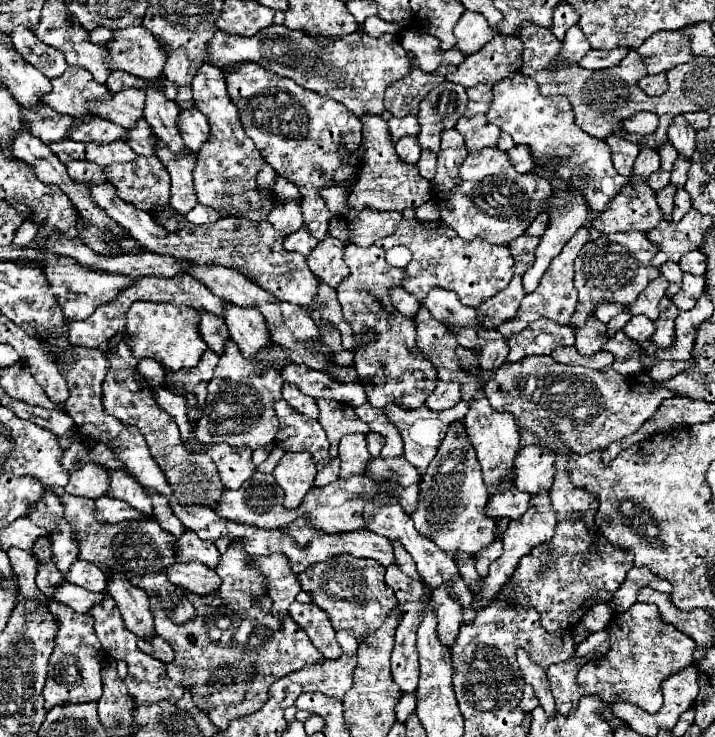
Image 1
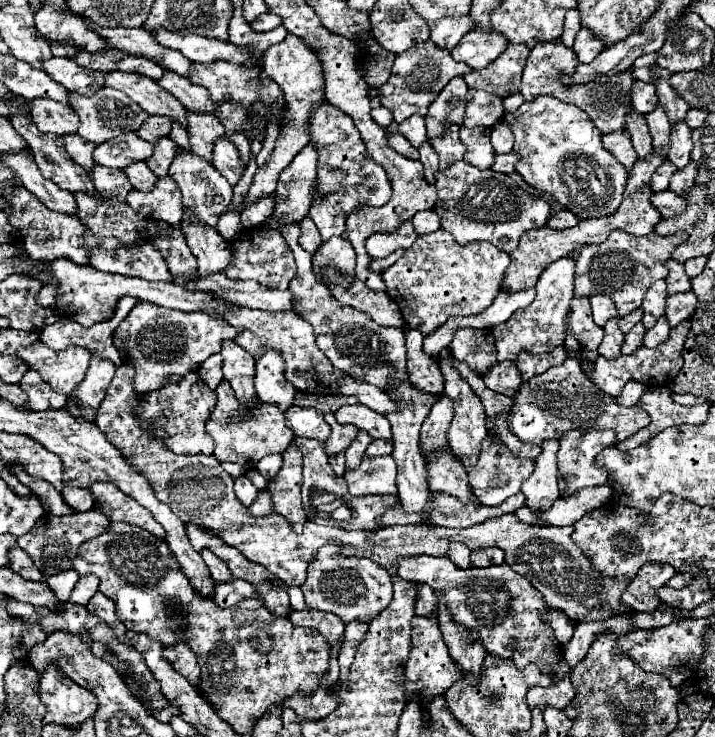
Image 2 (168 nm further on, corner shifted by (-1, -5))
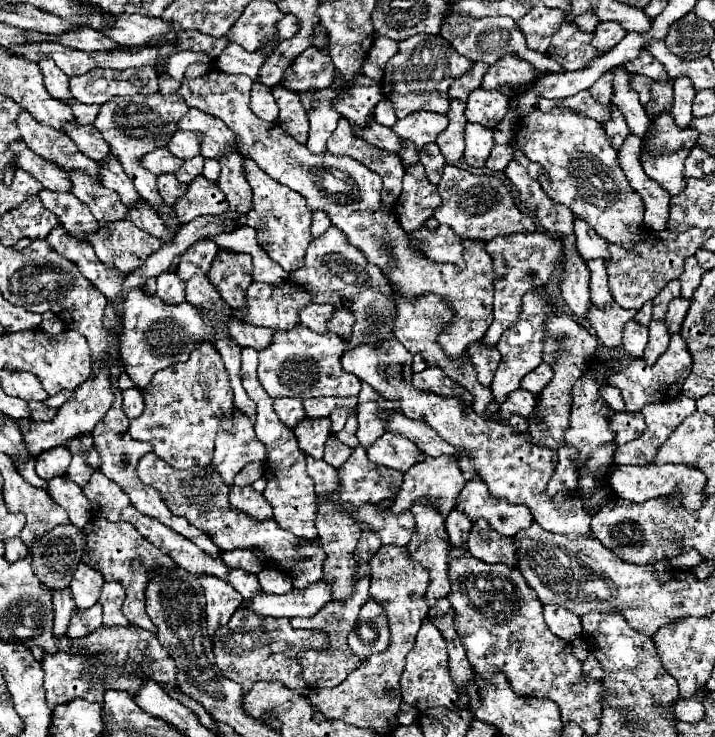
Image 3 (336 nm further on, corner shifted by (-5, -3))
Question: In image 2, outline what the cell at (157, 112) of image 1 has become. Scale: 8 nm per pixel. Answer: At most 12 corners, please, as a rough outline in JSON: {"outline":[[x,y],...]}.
{"outline":[[182,153],[170,177],[184,209],[216,227],[232,201],[230,183],[194,153]]}

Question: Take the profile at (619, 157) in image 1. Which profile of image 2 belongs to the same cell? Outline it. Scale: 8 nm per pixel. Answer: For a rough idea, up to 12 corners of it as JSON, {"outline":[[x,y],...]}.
{"outline":[[630,133],[602,135],[602,145],[626,169],[638,159]]}

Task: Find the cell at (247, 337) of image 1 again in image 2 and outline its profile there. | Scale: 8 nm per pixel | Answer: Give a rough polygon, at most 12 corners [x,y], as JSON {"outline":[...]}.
{"outline":[[260,349],[256,393],[262,403],[286,411],[294,387],[284,377],[278,351]]}

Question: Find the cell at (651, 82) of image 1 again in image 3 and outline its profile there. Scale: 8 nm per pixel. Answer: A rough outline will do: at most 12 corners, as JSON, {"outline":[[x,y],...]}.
{"outline":[[636,75],[630,81],[644,105],[650,101],[650,77]]}

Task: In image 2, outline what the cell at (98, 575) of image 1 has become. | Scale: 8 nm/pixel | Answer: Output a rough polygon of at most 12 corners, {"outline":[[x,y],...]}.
{"outline":[[82,575],[70,603],[86,605],[98,591],[98,577]]}

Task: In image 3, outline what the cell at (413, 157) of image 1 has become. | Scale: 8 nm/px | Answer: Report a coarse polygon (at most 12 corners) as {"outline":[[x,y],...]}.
{"outline":[[372,121],[368,129],[356,125],[358,137],[370,145],[398,155],[404,139],[390,127]]}

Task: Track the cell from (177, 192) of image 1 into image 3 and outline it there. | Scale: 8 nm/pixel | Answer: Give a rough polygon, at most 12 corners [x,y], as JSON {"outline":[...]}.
{"outline":[[220,251],[208,279],[228,305],[242,305],[252,257]]}

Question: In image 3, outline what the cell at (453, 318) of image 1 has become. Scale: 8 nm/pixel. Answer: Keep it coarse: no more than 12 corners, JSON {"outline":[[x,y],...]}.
{"outline":[[480,339],[466,347],[478,381],[492,383],[500,353]]}

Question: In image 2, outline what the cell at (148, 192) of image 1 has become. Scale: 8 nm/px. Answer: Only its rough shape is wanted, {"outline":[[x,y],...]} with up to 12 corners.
{"outline":[[170,175],[148,193],[132,189],[128,205],[146,219],[178,225],[182,193]]}

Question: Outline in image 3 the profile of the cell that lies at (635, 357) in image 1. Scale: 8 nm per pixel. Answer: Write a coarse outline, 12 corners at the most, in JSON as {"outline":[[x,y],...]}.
{"outline":[[616,303],[590,307],[590,327],[606,349],[622,345],[622,329],[634,315]]}

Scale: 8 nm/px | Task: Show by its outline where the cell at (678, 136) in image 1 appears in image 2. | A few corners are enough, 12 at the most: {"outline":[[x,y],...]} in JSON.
{"outline":[[658,67],[658,101],[670,123],[686,117],[688,103],[670,87],[670,71]]}

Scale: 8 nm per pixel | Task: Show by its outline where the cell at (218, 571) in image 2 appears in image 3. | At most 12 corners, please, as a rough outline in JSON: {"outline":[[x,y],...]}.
{"outline":[[230,569],[228,581],[244,599],[260,589],[256,575]]}

